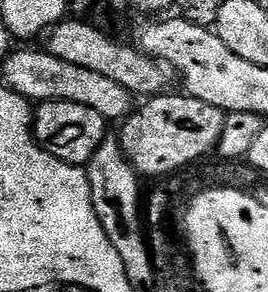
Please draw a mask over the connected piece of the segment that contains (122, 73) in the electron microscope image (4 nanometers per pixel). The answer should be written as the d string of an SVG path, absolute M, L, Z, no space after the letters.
M66 18L50 28L47 33L47 51L55 58L63 58L63 62L71 62L75 66L84 66L95 74L104 74L119 82L126 90L137 98L152 98L170 91L169 83L175 80L175 73L168 64L156 60L132 43L120 44L112 40L101 28L93 24L84 24L81 18Z

